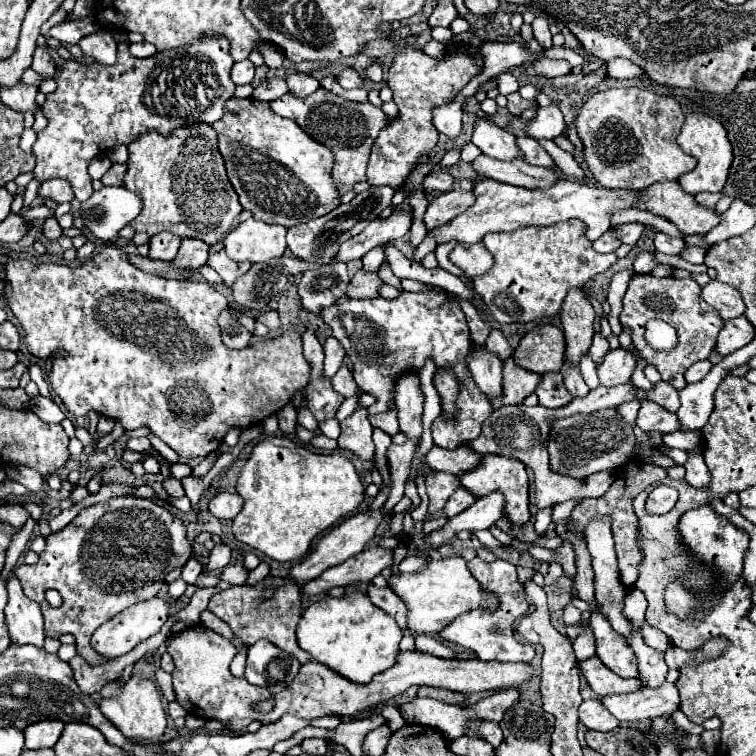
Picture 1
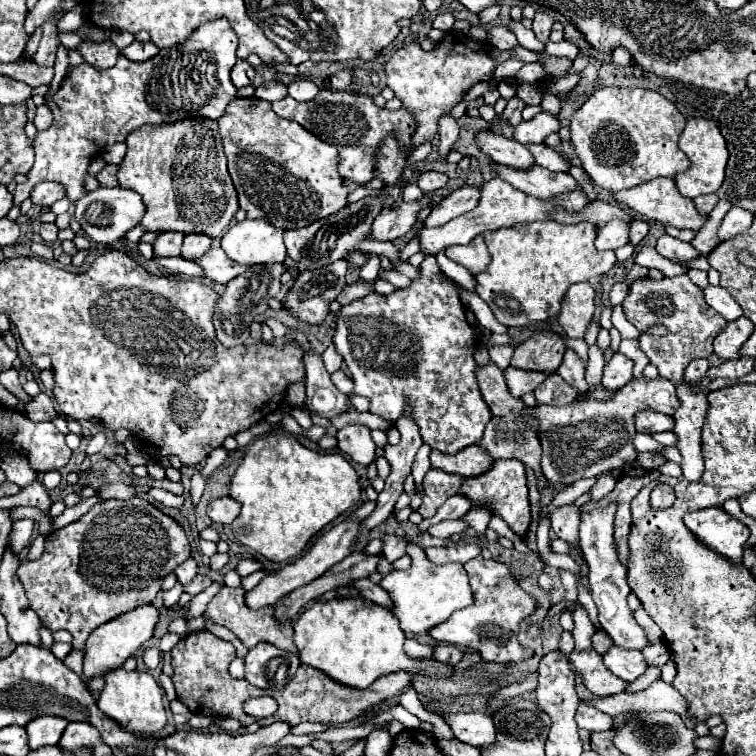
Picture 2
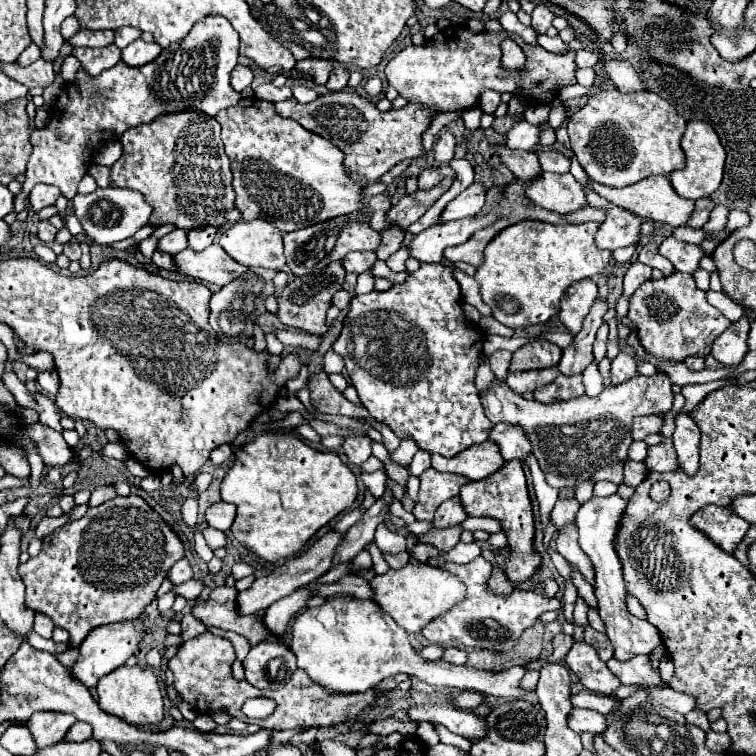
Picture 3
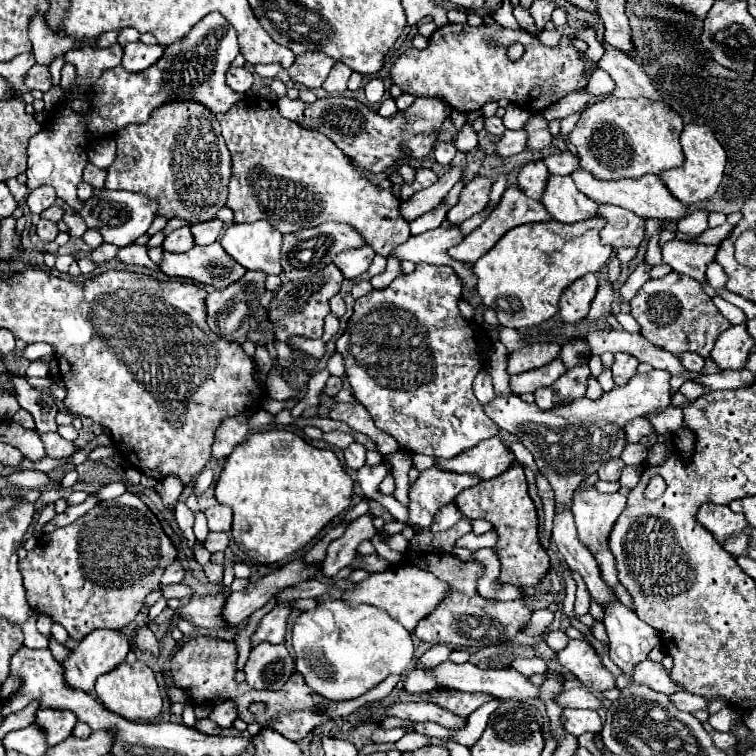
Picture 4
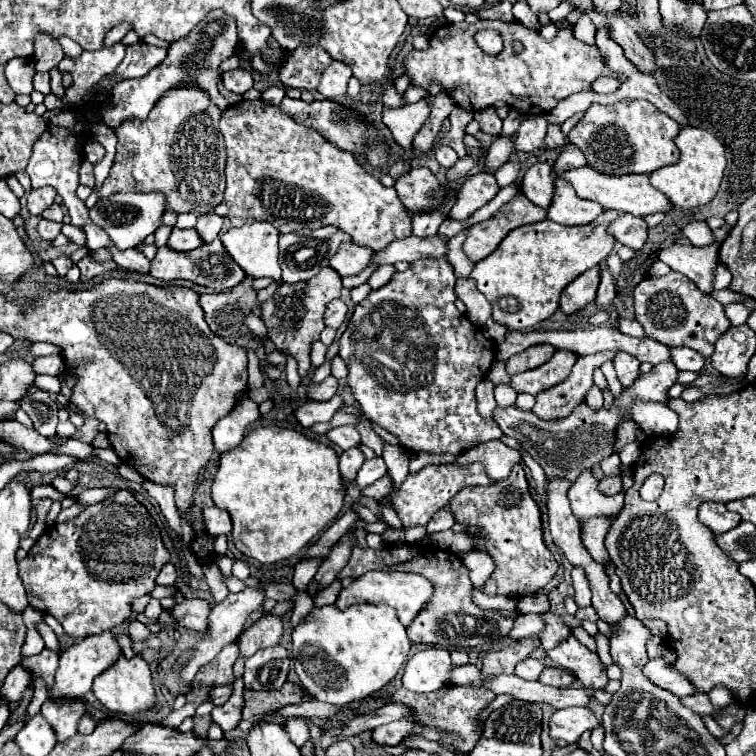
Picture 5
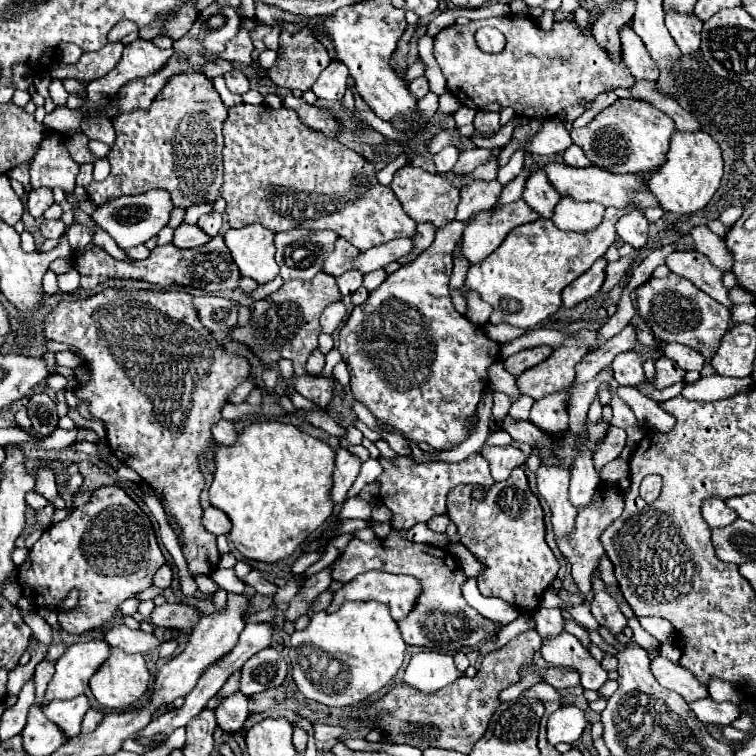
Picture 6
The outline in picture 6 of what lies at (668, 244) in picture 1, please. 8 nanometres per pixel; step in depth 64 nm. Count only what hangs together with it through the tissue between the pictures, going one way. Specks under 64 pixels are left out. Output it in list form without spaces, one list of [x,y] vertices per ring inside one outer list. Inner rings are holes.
[[[672,252],[666,260],[666,266],[670,268],[670,272],[680,274],[682,278],[688,278],[692,284],[696,284],[700,290],[708,292],[708,296],[712,296],[714,300],[718,300],[722,306],[726,306],[732,312],[732,300],[730,300],[730,288],[726,288],[722,284],[722,270],[712,266],[710,260],[696,252]]]

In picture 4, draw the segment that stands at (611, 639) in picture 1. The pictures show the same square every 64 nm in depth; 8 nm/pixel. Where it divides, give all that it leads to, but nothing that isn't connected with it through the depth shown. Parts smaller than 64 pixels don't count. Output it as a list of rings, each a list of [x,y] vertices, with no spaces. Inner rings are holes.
[[[644,660],[642,664],[638,664],[634,668],[632,676],[622,674],[620,678],[616,678],[616,688],[624,688],[628,684],[628,680],[636,680],[640,684],[648,684],[652,690],[664,692],[664,694],[674,694],[674,692],[682,690],[676,682],[672,682],[672,678],[664,670],[664,666],[660,662],[652,662],[652,660]]]

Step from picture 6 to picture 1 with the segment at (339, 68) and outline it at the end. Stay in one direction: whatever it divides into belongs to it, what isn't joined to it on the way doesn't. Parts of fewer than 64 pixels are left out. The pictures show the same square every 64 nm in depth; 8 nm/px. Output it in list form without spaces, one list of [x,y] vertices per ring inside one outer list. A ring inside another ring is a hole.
[[[344,68],[342,72],[336,74],[336,82],[342,86],[342,88],[362,88],[364,82],[360,78],[360,74],[352,68]]]

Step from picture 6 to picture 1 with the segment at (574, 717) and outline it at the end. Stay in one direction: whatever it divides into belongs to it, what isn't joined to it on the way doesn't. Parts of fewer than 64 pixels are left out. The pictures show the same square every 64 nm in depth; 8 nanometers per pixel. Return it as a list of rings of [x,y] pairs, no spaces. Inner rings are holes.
[[[584,700],[580,704],[580,722],[588,730],[598,730],[598,732],[608,732],[614,730],[620,722],[600,704],[600,700]]]

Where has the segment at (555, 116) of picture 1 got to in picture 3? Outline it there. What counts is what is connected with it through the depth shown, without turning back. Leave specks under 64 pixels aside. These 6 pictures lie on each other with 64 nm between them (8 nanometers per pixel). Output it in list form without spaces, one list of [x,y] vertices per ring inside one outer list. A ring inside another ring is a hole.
[[[528,122],[514,124],[506,134],[504,146],[512,150],[532,150],[538,144],[538,134],[540,134],[540,128],[534,124],[528,124]]]

